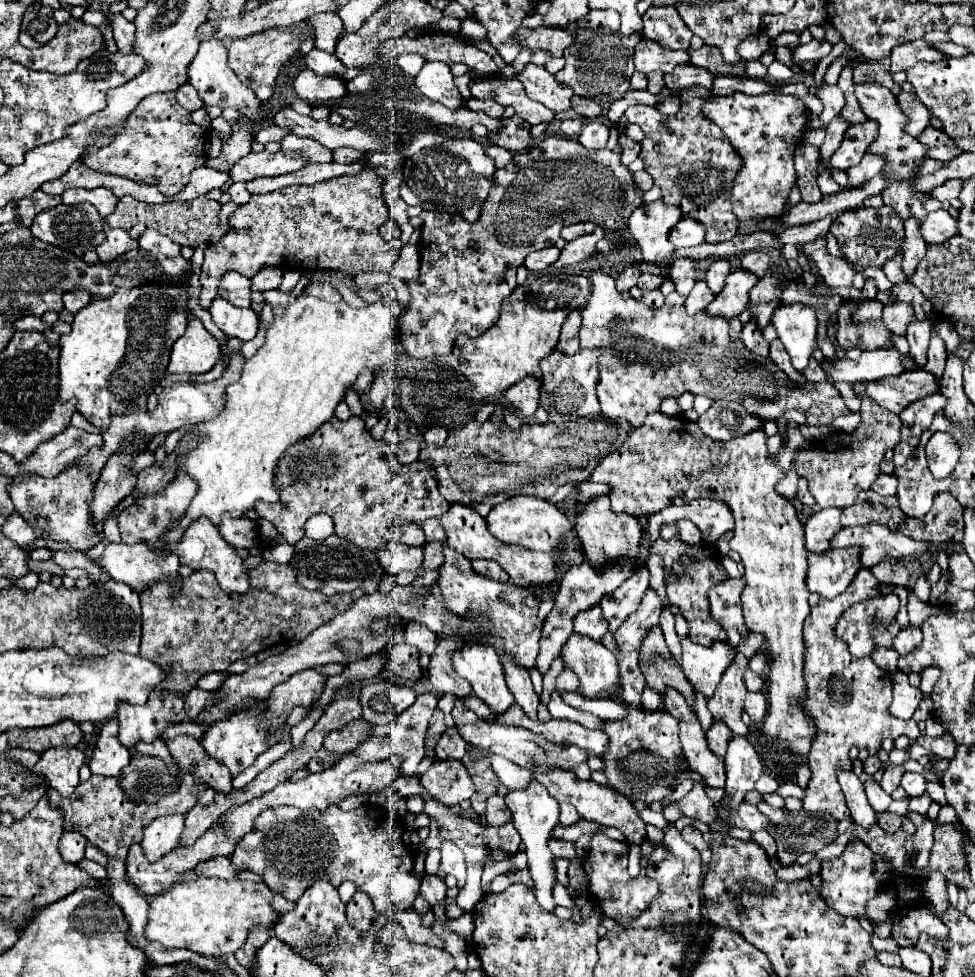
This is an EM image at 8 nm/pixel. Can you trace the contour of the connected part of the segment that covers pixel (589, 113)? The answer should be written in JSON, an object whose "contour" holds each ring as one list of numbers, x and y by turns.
{"contour":[[578,95,572,97,570,109,576,111,578,115,584,115,584,117,598,117,602,113,602,107,596,101,590,101,590,99,584,99,584,97,578,97]]}

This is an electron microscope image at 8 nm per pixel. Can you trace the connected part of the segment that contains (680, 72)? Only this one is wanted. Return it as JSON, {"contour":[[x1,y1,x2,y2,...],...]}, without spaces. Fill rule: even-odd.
{"contour":[[692,63,680,65,680,67,676,67,672,73,664,75,666,87,672,89,674,93,678,93,680,89,692,87,692,85,704,85,704,87,710,87,710,85,712,85,712,79,714,79,714,73,710,73,710,71,704,69,704,67,692,65]]}

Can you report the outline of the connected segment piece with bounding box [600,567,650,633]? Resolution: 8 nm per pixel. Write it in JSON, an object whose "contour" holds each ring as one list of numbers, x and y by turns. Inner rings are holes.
{"contour":[[644,567,642,571,632,575,624,585,620,585,616,591,604,595,604,599,600,601,600,609,610,625,610,633,616,633,618,627,626,621,626,617,638,609,642,595,648,589,648,583,650,583,650,573]]}

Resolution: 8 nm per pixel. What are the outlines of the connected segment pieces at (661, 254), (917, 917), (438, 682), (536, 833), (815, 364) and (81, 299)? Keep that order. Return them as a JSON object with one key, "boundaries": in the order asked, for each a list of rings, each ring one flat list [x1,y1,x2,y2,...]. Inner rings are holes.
{"boundaries":[[[662,201,648,203,644,209,636,209,628,217,630,235,642,249,642,261,658,265,668,275,668,261,674,257,676,247,668,241,668,231,680,221,682,213,678,207,666,205]],[[922,905,908,907,900,911,898,917,892,921,892,937,898,941,898,945,914,947,920,933,928,933,930,937,946,939,948,927,940,921,940,917,932,911,928,911]],[[438,649,432,655,428,667,428,679,436,691,452,691,458,699,464,699,468,693,472,693,468,683,464,683,464,679,460,679,452,669,450,651,444,649]],[[532,777,532,783,528,783,528,787,524,791,508,791,506,793,506,805,512,811,514,817,514,825,522,837,522,843,526,845,526,855,528,855,528,867,534,879,534,895,538,899,538,903,542,905,542,909,546,911,554,911,556,903,552,899,552,887,556,883,556,875,554,875,554,855,550,853,550,849,546,847,546,841,550,839,552,829,558,823,558,803,556,799,552,799,552,795,548,795,548,791,544,791,544,787,540,787,540,783,536,783,536,777]],[[810,359,810,363,808,363,808,367,802,371,802,375,808,379,808,381,824,381,826,379,826,371,822,371,822,367,820,367,820,363,822,361,818,361,818,359]],[[74,289,74,291,64,293,64,307,72,315,76,315,80,311,80,307,86,307,88,303,90,303,90,293,84,289]]]}

